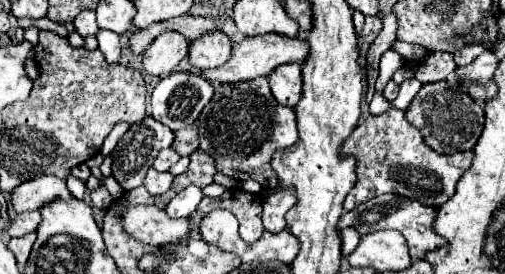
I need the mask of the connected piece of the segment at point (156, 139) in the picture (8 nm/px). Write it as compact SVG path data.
M147 116L145 120L141 120L139 124L133 124L127 134L119 140L117 144L117 152L113 156L113 176L117 178L117 182L121 184L121 188L125 192L137 188L143 184L143 178L147 174L147 170L153 166L159 150L169 148L175 140L175 134L171 128L167 128L165 124L159 124L155 118Z

